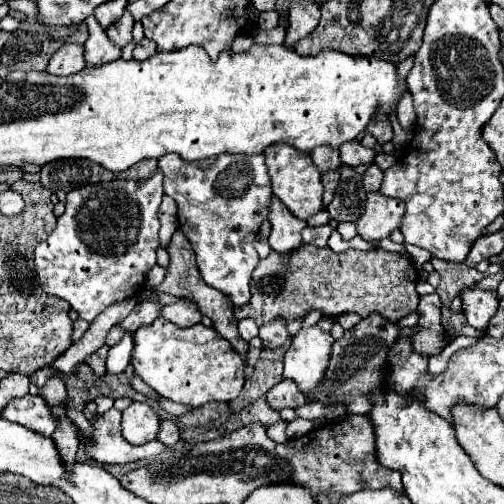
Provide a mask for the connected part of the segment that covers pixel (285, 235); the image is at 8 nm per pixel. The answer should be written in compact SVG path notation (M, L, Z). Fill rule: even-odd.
M271 199L269 203L269 215L267 215L269 223L273 225L271 235L269 235L269 245L273 251L277 253L291 253L293 249L299 247L301 243L301 229L307 225L305 221L295 219L287 207L283 207L283 203L279 199Z

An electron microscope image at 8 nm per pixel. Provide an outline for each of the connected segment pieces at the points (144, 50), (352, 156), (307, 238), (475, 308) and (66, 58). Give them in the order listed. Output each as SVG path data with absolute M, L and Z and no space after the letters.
M143 39L143 41L137 43L135 49L133 49L133 57L135 57L137 61L143 61L143 59L155 55L155 53L157 53L157 47L155 47L155 43L149 41L149 39Z
M359 141L343 143L343 147L339 149L339 153L341 153L343 165L351 165L351 167L373 163L373 157L375 157L375 151L363 147Z
M331 225L305 227L305 229L303 229L303 243L315 245L315 247L327 247L327 239L329 239L331 231L333 231Z
M477 285L463 289L463 311L467 323L481 333L487 331L489 319L495 315L497 305L499 301L495 291L481 291Z
M63 45L55 51L47 65L47 73L51 75L73 75L85 67L83 47L81 45Z

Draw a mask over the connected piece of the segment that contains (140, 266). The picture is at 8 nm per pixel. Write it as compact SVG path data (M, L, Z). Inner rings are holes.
M155 171L149 179L139 181L107 181L87 185L67 195L65 213L57 219L57 227L49 239L35 249L35 273L41 287L49 295L65 299L81 319L93 321L103 309L123 299L133 297L145 285L147 271L155 265L155 251L159 247L159 219L157 211L163 197L163 173Z

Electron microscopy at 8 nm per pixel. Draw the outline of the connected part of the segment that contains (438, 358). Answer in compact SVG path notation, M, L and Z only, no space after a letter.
M447 345L439 355L433 355L433 357L429 359L429 371L431 371L433 375L441 373L441 371L447 367L447 361L449 361L449 357L451 357L455 351L457 351L457 349L455 349L453 345Z

